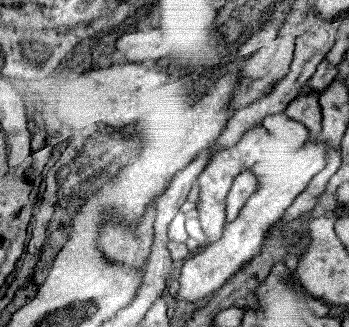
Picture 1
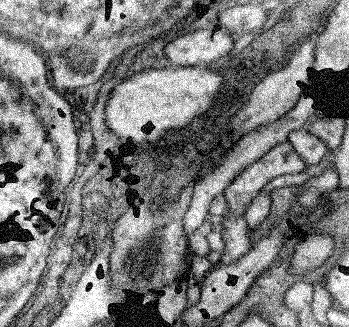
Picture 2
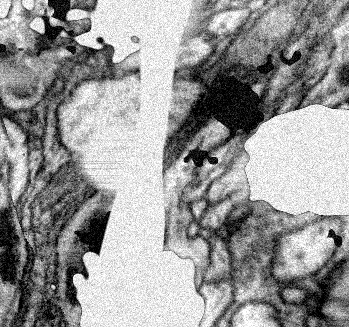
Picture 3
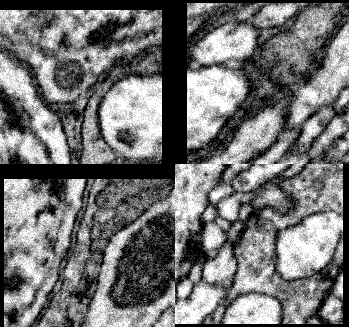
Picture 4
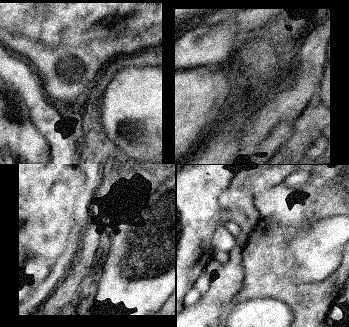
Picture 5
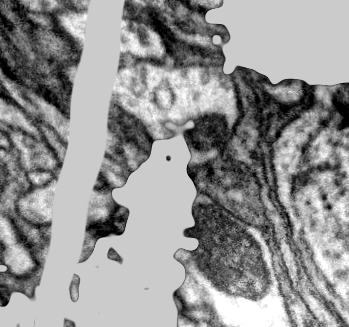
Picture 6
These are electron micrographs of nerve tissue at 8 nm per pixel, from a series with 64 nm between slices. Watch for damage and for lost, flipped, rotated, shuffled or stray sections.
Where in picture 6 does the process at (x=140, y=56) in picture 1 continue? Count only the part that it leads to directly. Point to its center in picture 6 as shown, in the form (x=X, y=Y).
(x=127, y=38)

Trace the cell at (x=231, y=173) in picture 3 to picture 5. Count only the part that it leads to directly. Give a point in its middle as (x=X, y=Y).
(x=275, y=176)

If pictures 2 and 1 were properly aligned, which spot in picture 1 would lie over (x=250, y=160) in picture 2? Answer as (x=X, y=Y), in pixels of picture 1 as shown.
(x=229, y=147)

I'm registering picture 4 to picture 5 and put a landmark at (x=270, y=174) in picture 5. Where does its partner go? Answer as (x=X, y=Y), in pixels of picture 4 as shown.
(x=261, y=169)

